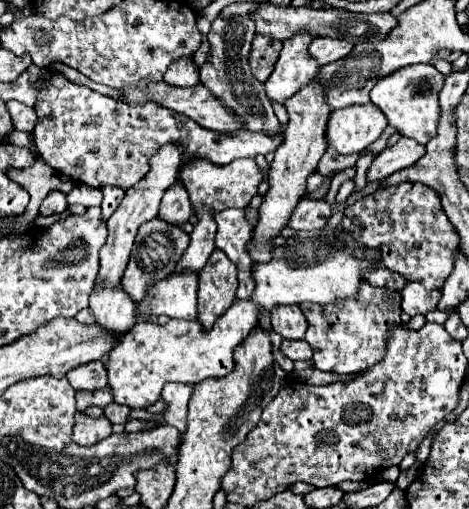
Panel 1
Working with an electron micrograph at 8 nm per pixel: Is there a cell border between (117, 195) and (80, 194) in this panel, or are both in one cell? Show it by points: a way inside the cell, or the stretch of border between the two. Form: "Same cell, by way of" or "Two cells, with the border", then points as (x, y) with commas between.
Two cells, with the border (100, 187), (101, 192), (103, 193), (103, 201), (101, 207)

